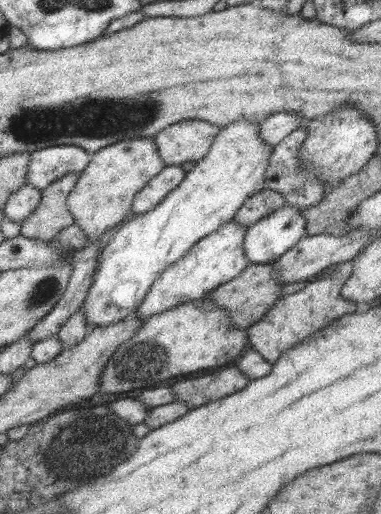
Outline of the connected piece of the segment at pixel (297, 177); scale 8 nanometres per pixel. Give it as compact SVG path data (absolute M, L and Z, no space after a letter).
M304 126L292 130L282 141L273 145L272 153L268 156L268 163L264 170L264 188L280 194L284 198L284 202L292 208L312 207L316 205L326 190L332 189L333 185L326 184L325 181L319 181L315 171L309 169L307 173L303 173L299 169L297 157L304 138L307 136L307 131Z

